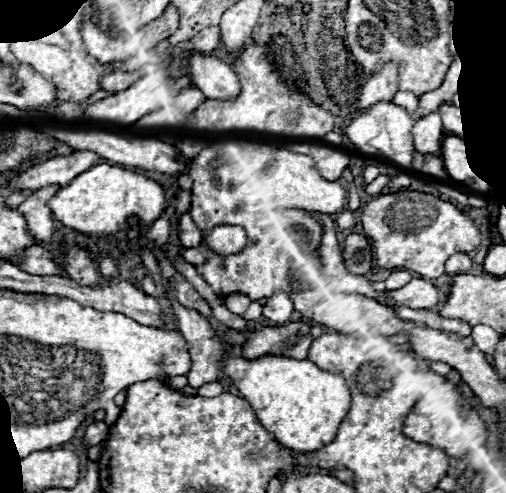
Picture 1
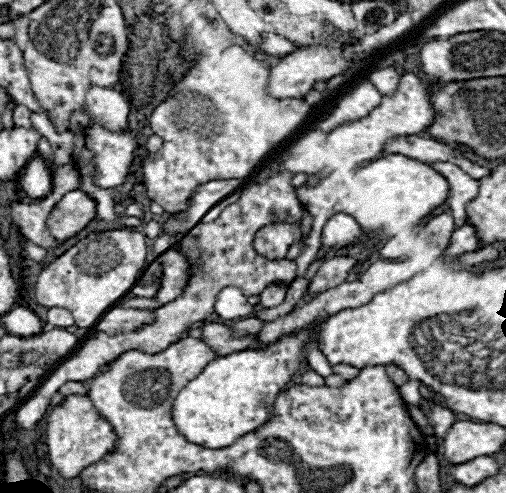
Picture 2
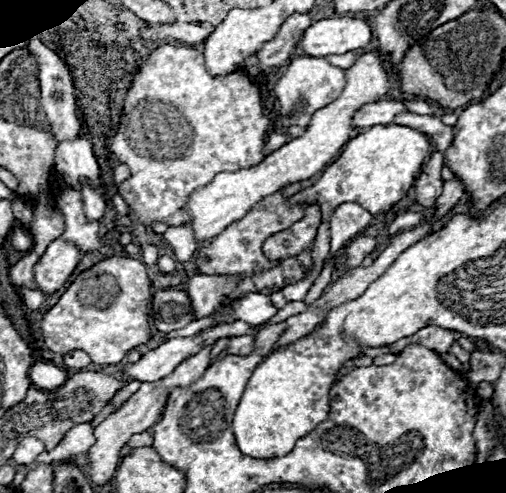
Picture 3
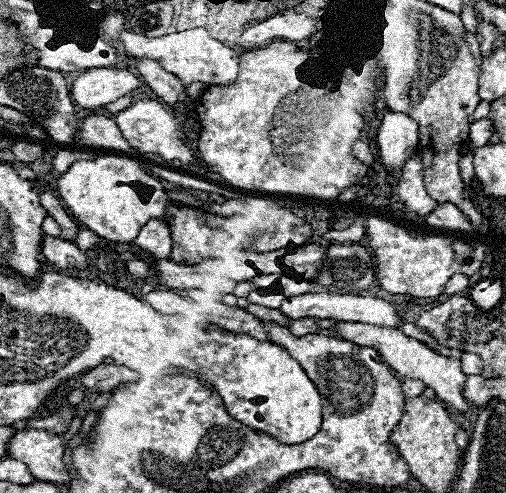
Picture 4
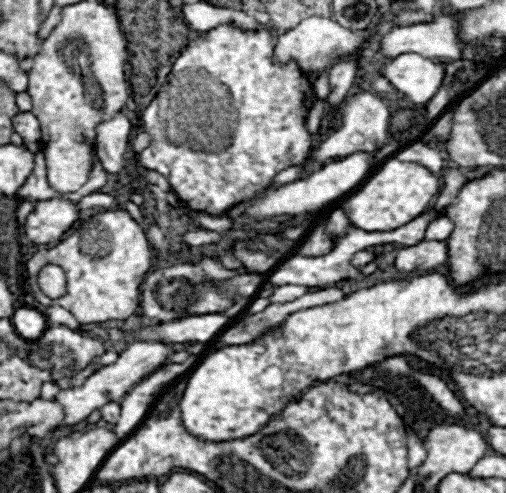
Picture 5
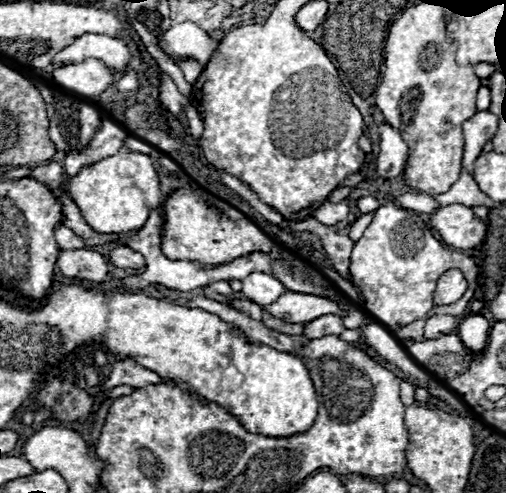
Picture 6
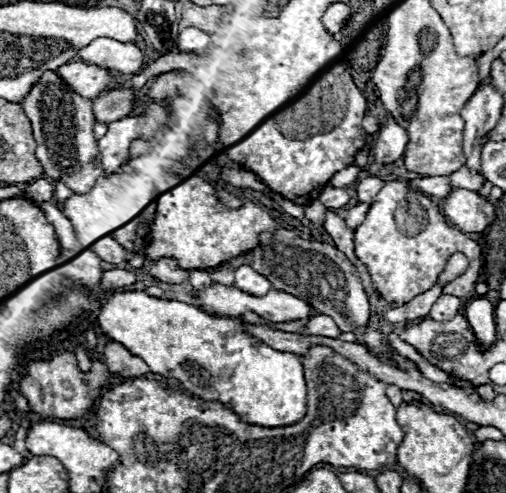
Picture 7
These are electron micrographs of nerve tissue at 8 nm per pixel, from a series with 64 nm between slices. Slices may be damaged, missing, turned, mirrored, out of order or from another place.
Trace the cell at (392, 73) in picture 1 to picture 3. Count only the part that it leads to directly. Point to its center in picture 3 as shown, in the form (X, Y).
(74, 159)

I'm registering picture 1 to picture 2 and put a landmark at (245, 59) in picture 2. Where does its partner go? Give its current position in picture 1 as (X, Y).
(245, 49)

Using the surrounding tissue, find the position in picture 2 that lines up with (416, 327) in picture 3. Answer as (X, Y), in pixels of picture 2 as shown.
(379, 360)

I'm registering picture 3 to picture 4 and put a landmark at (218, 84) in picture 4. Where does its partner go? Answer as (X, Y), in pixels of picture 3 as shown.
(232, 66)

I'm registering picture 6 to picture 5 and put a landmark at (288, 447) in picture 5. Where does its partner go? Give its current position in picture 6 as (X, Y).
(216, 446)

